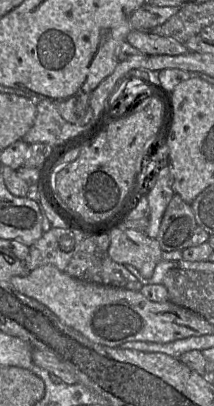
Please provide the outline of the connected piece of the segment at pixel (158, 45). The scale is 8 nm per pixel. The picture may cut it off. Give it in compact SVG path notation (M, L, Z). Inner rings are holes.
M132 30L126 41L145 55L177 56L189 52L184 44L148 31Z

